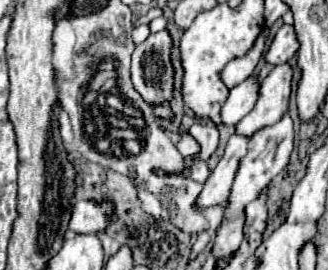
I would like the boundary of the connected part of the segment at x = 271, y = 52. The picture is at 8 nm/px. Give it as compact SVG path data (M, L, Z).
M283 24L281 30L275 34L267 54L265 54L265 60L269 64L285 64L289 62L297 52L297 32L293 30L291 24Z

